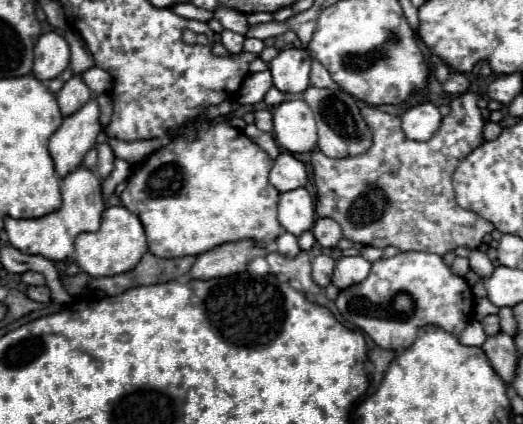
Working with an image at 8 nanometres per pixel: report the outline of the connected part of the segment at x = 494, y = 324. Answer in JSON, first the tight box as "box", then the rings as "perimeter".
{"box":[482,315,500,335],"perimeter":[[[488,315],[482,319],[482,329],[486,335],[494,335],[500,331],[500,319],[498,315]]]}

